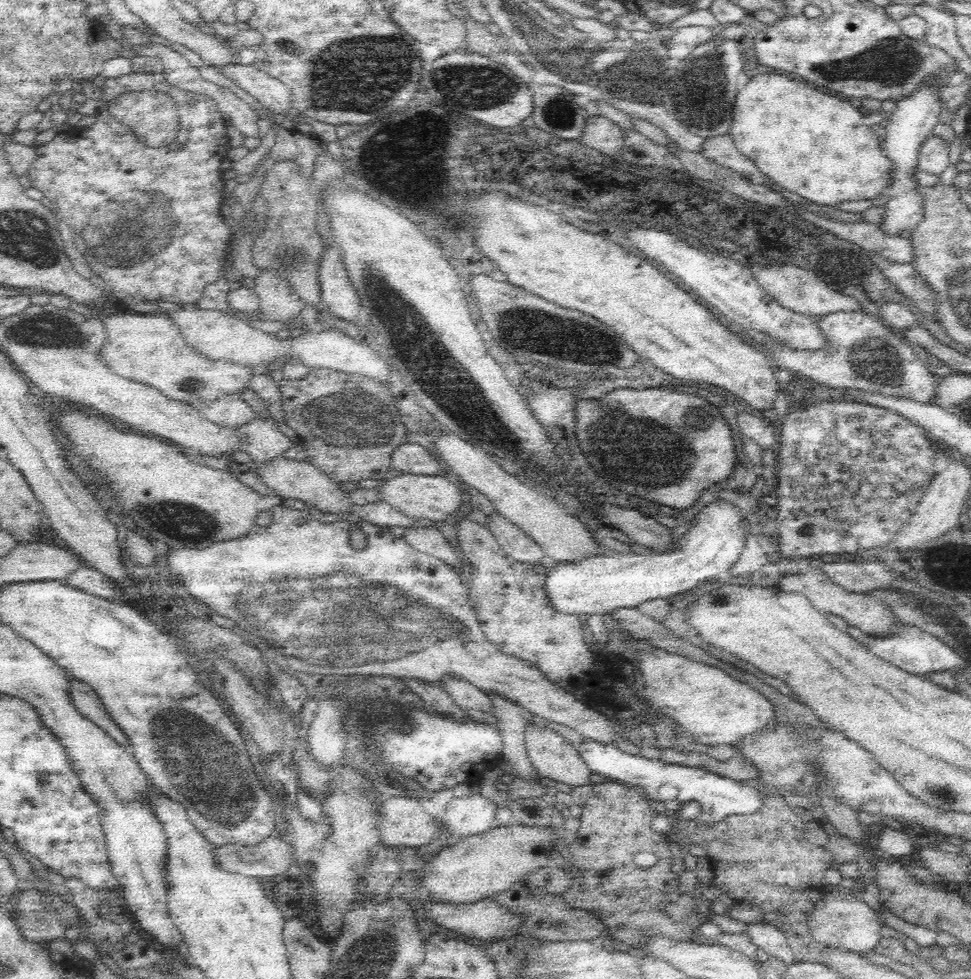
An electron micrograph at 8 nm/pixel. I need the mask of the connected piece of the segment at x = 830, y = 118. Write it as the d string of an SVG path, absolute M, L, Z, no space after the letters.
M764 72L743 78L733 105L729 136L768 179L800 201L833 206L844 200L870 200L886 193L892 177L892 161L881 151L881 139L864 124L866 112L854 102L839 100L811 85L782 74Z

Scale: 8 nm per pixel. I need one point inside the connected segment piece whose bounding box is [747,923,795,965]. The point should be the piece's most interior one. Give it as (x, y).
(767, 937)

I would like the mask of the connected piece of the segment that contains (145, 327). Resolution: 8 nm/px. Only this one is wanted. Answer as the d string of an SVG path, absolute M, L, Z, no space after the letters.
M123 312L104 320L104 326L106 344L100 350L104 364L124 378L132 378L136 382L146 380L148 386L160 390L168 398L179 401L191 398L214 400L223 394L239 393L248 387L248 380L253 376L252 369L228 361L208 359L188 347L167 313Z

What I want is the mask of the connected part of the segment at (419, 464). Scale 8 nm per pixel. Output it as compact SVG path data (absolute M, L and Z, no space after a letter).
M410 441L394 448L391 454L391 467L404 474L422 474L434 476L446 473L447 470L433 454L422 445Z

